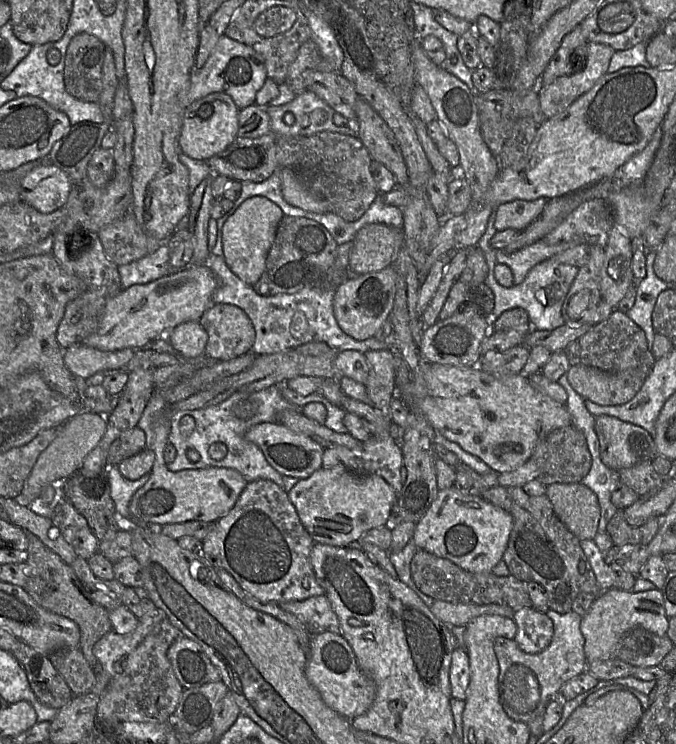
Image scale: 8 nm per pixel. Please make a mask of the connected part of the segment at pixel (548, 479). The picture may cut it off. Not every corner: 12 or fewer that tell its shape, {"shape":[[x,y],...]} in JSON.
{"shape":[[551,431],[538,481],[581,483],[592,464],[585,435]]}

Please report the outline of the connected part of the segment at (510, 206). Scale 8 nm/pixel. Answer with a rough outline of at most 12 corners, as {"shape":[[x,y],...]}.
{"shape":[[517,199],[496,208],[496,230],[523,231],[547,200]]}

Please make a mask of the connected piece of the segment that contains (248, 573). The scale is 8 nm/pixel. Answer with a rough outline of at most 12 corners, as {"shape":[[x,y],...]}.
{"shape":[[247,482],[201,554],[254,598],[325,595],[287,492]]}

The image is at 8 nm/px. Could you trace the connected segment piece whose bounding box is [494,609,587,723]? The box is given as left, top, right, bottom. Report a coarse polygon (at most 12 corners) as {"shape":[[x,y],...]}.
{"shape":[[549,609],[550,644],[497,637],[499,701],[529,723],[587,667],[581,616]]}

